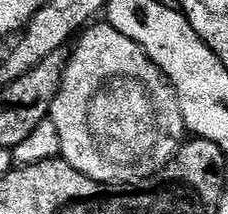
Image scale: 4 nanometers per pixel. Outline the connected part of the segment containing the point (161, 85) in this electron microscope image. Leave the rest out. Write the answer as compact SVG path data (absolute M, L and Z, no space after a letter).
M94 23L89 26L77 38L72 52L66 62L66 69L62 74L62 82L58 87L58 93L50 104L50 120L60 135L61 158L65 160L74 170L80 171L86 177L102 184L130 185L149 180L155 173L161 173L177 158L178 150L182 148L188 137L188 130L182 118L182 109L178 105L178 94L174 92L173 85L169 84L162 74L162 70L150 60L146 50L137 45L130 37L126 37L120 31L116 31L108 23Z

